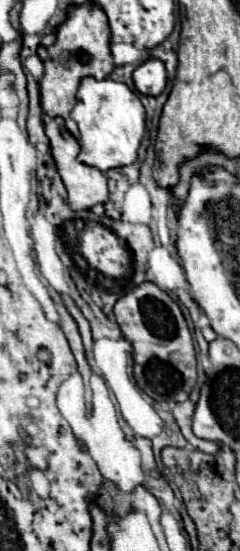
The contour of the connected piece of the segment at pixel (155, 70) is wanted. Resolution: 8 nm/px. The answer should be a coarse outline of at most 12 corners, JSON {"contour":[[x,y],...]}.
{"contour":[[149,57],[133,71],[139,93],[159,95],[167,85],[163,61]]}

